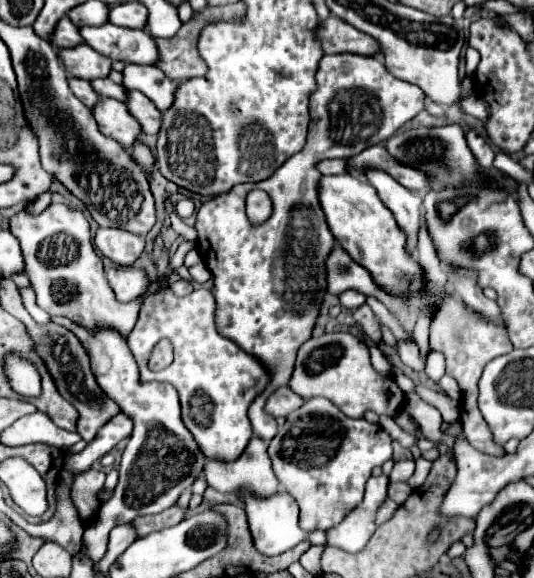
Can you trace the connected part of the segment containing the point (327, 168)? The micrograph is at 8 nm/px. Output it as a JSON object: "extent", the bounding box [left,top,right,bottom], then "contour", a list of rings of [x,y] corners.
{"extent":[318,159,346,175],"contour":[[[324,159],[318,163],[318,171],[322,175],[338,175],[338,173],[346,173],[346,159]]]}

